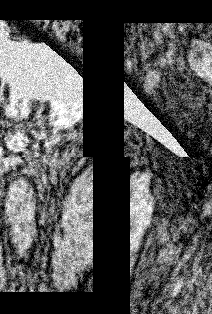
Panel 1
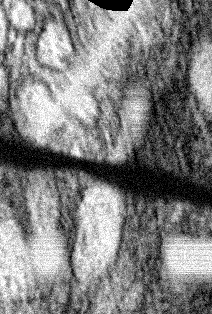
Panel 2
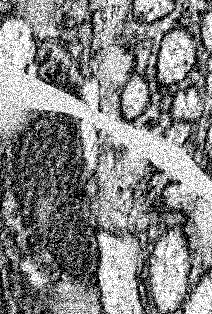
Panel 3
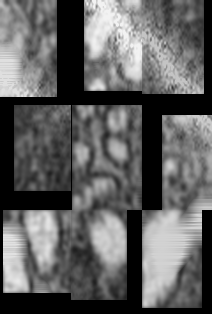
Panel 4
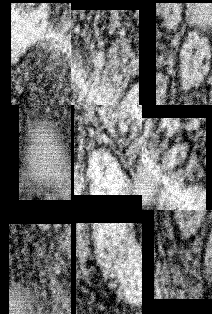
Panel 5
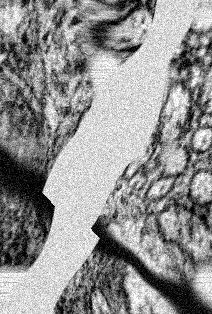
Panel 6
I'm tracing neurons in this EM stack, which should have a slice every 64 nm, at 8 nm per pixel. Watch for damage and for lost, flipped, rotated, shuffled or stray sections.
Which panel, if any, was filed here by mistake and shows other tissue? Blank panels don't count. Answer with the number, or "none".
none

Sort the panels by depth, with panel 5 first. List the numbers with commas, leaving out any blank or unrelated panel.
5, 1, 4, 2, 3, 6

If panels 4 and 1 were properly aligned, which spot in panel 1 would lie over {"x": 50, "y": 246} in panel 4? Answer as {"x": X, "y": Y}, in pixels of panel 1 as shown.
{"x": 30, "y": 240}

